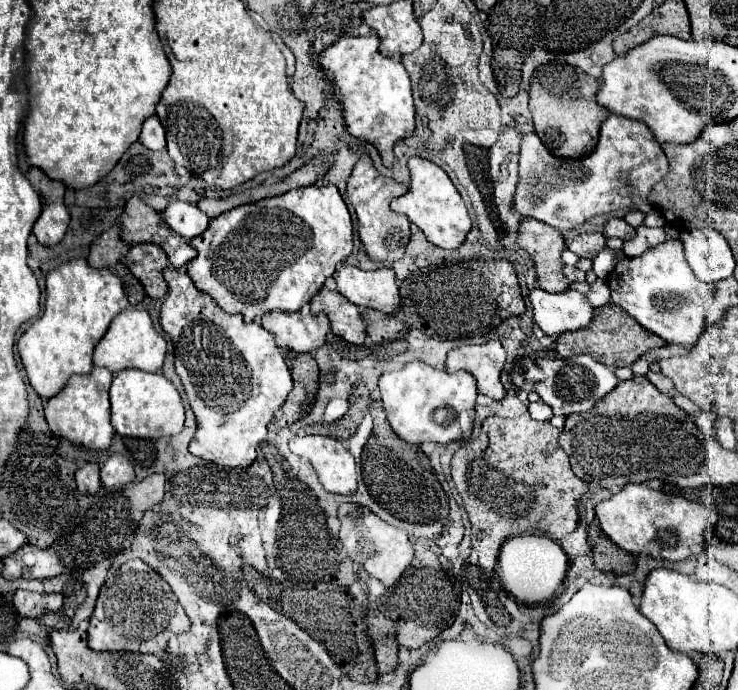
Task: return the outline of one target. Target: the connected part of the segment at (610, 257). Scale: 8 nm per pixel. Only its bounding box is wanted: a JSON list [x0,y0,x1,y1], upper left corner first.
[592,246,624,278]

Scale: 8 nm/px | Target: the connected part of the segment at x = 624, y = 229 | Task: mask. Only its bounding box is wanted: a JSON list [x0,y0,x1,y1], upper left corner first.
[604,216,636,240]

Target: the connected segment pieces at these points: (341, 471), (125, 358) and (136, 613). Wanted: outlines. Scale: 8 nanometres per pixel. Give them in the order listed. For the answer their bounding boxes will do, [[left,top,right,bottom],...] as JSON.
[[290,436,356,492],[94,310,166,374],[88,560,190,654]]

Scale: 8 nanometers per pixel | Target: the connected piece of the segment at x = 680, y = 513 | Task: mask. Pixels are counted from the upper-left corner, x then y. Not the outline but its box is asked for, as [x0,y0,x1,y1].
[596,484,718,562]

